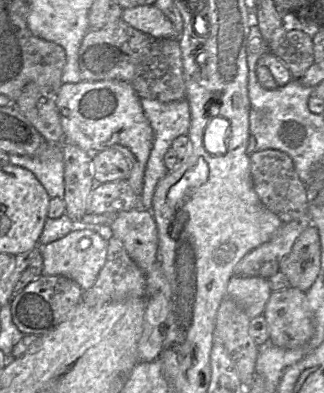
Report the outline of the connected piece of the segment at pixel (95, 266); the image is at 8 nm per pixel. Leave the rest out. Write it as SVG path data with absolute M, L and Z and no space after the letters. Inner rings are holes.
M75 229L66 236L50 242L41 248L43 274L61 275L74 280L83 291L91 288L108 255L108 241L91 229Z

